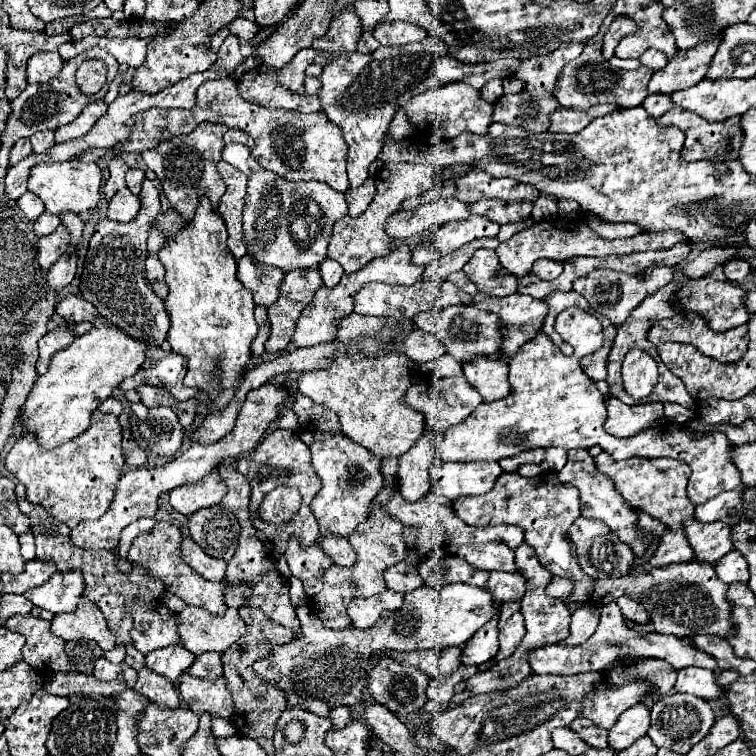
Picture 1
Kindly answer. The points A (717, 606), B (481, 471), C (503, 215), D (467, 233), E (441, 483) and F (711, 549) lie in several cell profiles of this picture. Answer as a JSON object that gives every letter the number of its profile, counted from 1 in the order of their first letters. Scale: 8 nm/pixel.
{"A":1,"B":2,"C":3,"D":4,"E":2,"F":5}

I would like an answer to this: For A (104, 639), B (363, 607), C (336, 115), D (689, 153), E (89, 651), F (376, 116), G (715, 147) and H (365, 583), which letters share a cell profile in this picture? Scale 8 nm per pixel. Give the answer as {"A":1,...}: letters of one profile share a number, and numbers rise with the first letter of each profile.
{"A":1,"B":2,"C":3,"D":4,"E":5,"F":3,"G":4,"H":6}

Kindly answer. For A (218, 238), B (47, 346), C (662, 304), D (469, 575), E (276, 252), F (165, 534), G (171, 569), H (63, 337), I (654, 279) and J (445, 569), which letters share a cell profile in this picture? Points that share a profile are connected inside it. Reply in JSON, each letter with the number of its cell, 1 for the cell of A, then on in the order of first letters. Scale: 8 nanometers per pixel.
{"A":1,"B":2,"C":3,"D":4,"E":5,"F":6,"G":6,"H":2,"I":7,"J":4}

